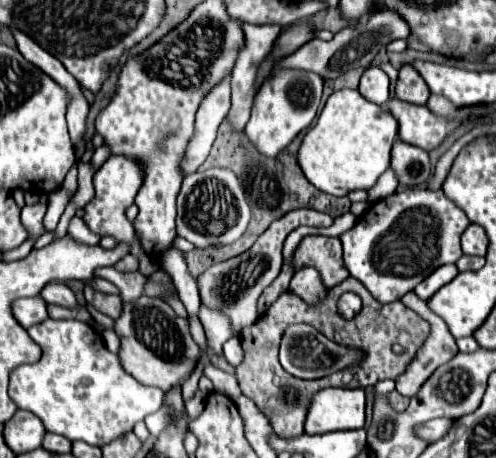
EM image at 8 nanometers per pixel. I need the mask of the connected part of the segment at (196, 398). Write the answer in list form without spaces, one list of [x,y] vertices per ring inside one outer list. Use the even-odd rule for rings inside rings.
[[[200,390],[194,392],[194,396],[190,400],[186,400],[186,414],[188,418],[194,420],[194,416],[198,416],[198,412],[202,412],[204,408],[204,394]]]

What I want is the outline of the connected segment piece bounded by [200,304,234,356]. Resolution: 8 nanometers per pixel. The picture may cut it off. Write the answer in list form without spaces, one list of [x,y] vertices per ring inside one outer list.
[[[202,304],[200,306],[200,322],[202,322],[206,338],[208,338],[208,348],[216,356],[222,356],[222,344],[234,336],[228,316],[220,310],[212,310]]]

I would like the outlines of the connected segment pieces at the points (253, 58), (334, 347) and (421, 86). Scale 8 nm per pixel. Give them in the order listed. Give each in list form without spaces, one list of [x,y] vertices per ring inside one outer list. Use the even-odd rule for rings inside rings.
[[[244,24],[242,32],[244,32],[244,48],[238,52],[236,64],[232,68],[232,108],[228,112],[228,120],[230,124],[234,124],[236,130],[242,130],[248,122],[250,116],[250,108],[256,96],[256,88],[254,88],[254,80],[258,74],[260,64],[264,62],[264,58],[270,54],[270,48],[276,40],[276,36],[280,34],[282,26],[278,24]]]
[[[290,324],[280,342],[280,364],[288,374],[294,374],[298,378],[322,378],[334,374],[348,368],[350,362],[358,362],[360,354],[360,350],[352,350],[328,340],[324,334],[308,324]]]
[[[408,64],[400,68],[398,74],[398,84],[396,84],[396,96],[404,102],[412,104],[426,104],[430,90],[422,76],[416,72],[416,68],[410,68]]]

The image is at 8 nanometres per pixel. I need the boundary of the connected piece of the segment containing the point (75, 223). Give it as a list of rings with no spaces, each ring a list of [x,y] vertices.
[[[78,216],[72,218],[72,222],[70,222],[70,226],[68,226],[68,232],[70,232],[78,242],[88,244],[88,246],[96,246],[96,244],[100,242],[100,236],[94,234],[94,232],[84,224],[84,220],[78,218]]]

